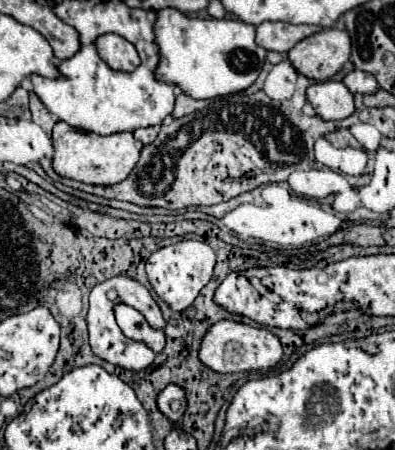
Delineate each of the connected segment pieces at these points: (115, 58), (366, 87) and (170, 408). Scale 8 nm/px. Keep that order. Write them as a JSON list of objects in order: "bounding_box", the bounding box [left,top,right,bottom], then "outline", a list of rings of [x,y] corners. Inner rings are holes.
[{"bounding_box":[95,33,139,71],"outline":[[[115,33],[101,35],[95,45],[101,59],[115,71],[133,71],[139,65],[139,55],[135,47]]]},{"bounding_box":[343,69,379,93],"outline":[[[359,69],[349,71],[349,73],[343,77],[343,83],[345,83],[345,87],[347,87],[351,93],[375,93],[375,91],[379,89],[375,77],[373,77],[373,75],[367,75],[365,71],[359,71]]]},{"bounding_box":[157,389,185,421],"outline":[[[163,389],[157,397],[157,405],[159,405],[159,411],[171,421],[177,421],[185,413],[185,403],[181,401],[181,393],[177,393],[175,389],[173,391]]]}]

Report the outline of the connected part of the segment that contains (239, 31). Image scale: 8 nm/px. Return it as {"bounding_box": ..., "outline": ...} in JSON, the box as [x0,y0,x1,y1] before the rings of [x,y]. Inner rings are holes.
{"bounding_box":[155,9,267,99],"outline":[[[177,9],[157,11],[155,43],[159,47],[159,63],[155,67],[155,79],[177,85],[185,95],[193,99],[213,99],[247,89],[257,79],[267,51],[255,43],[255,27],[239,19],[199,19],[187,17]]]}

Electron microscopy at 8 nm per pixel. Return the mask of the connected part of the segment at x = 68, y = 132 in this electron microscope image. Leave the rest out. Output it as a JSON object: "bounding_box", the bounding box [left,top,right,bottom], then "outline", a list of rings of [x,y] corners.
{"bounding_box":[53,121,141,185],"outline":[[[57,121],[53,127],[53,169],[57,175],[91,183],[91,185],[115,185],[133,171],[139,161],[141,143],[133,137],[133,133],[113,133],[113,135],[97,135],[87,131],[77,131],[71,125]]]}

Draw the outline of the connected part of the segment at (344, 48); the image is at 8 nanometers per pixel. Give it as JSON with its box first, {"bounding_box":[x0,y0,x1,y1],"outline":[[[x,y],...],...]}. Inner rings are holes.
{"bounding_box":[287,27,351,81],"outline":[[[331,27],[299,41],[287,57],[305,77],[327,81],[349,61],[349,55],[351,39],[347,31]]]}

